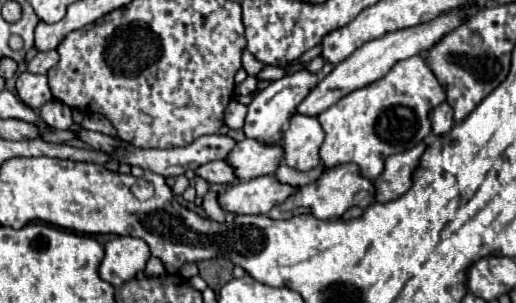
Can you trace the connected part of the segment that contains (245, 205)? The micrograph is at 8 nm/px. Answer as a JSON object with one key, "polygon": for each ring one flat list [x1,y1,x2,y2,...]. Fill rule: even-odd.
{"polygon":[[258,176,220,192,218,204,224,212,232,214,268,214,272,206,282,204,292,192,296,192,294,186,280,184,272,176]]}

